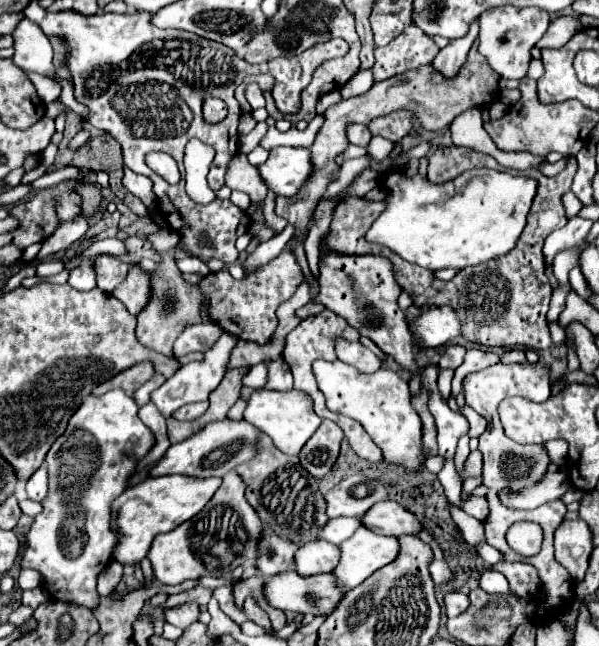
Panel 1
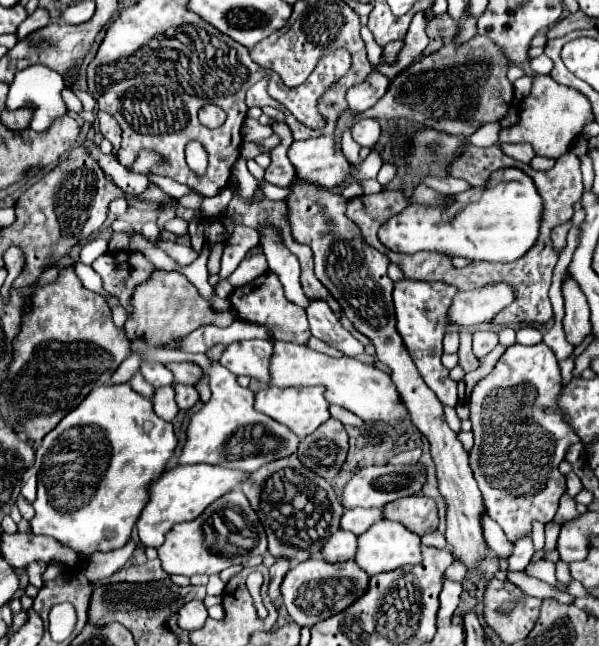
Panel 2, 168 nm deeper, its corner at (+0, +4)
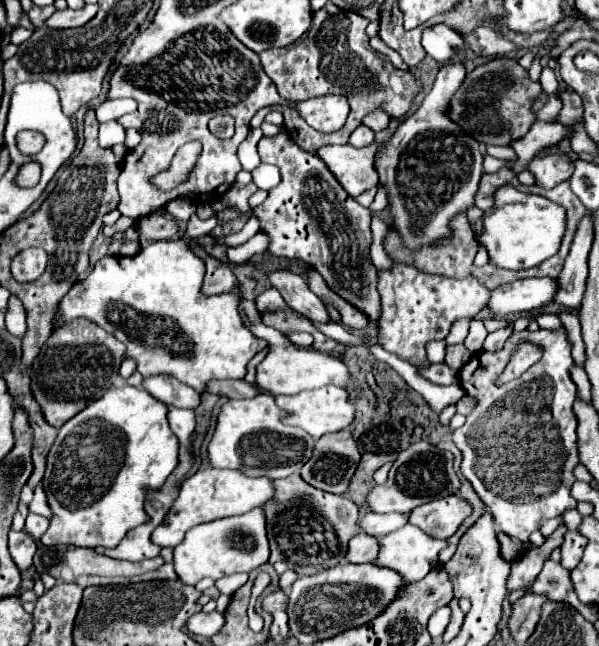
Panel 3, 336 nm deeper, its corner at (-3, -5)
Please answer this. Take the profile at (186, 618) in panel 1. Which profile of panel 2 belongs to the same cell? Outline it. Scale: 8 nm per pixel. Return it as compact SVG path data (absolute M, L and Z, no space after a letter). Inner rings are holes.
M193 600L193 602L187 602L181 610L179 610L179 616L177 616L177 624L179 628L183 630L195 630L195 628L201 628L207 620L207 608L203 606L201 600Z

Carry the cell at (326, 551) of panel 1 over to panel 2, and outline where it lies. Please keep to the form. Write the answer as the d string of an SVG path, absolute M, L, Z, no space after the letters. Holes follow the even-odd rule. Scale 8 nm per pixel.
M337 530L331 538L327 538L327 542L321 548L323 560L325 562L345 562L351 560L355 556L355 534L345 532L345 530Z

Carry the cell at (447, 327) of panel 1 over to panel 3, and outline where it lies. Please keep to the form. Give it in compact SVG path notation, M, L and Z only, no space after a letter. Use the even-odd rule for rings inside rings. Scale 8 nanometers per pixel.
M556 277L520 279L494 289L490 297L490 309L494 317L508 319L512 315L534 311L554 301L558 291L560 291L560 283Z

